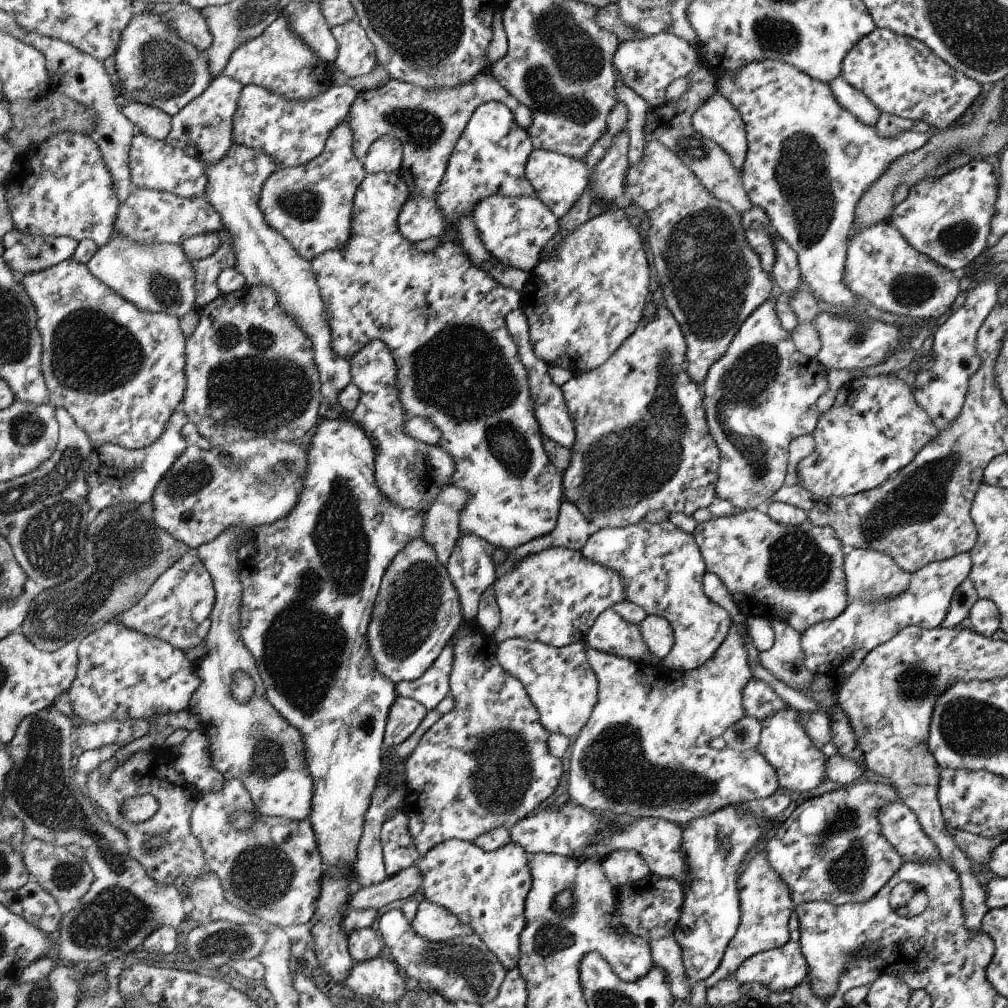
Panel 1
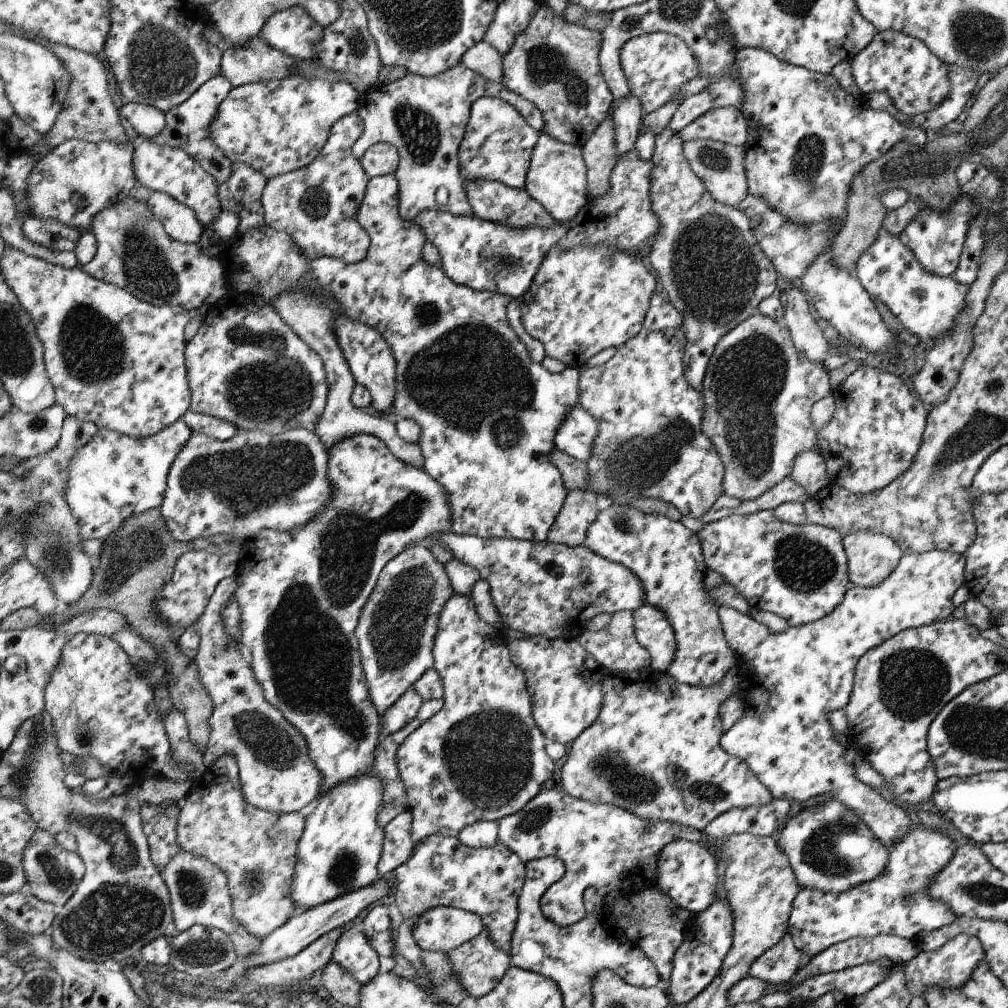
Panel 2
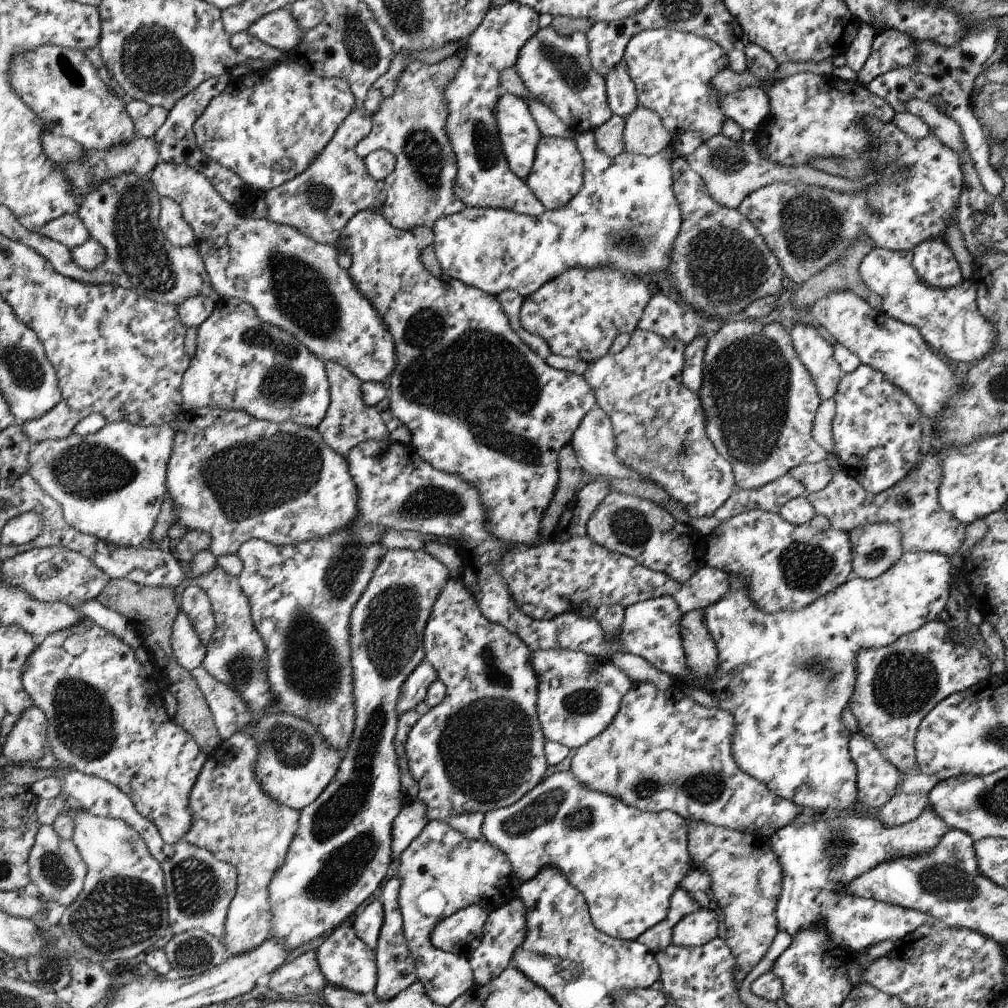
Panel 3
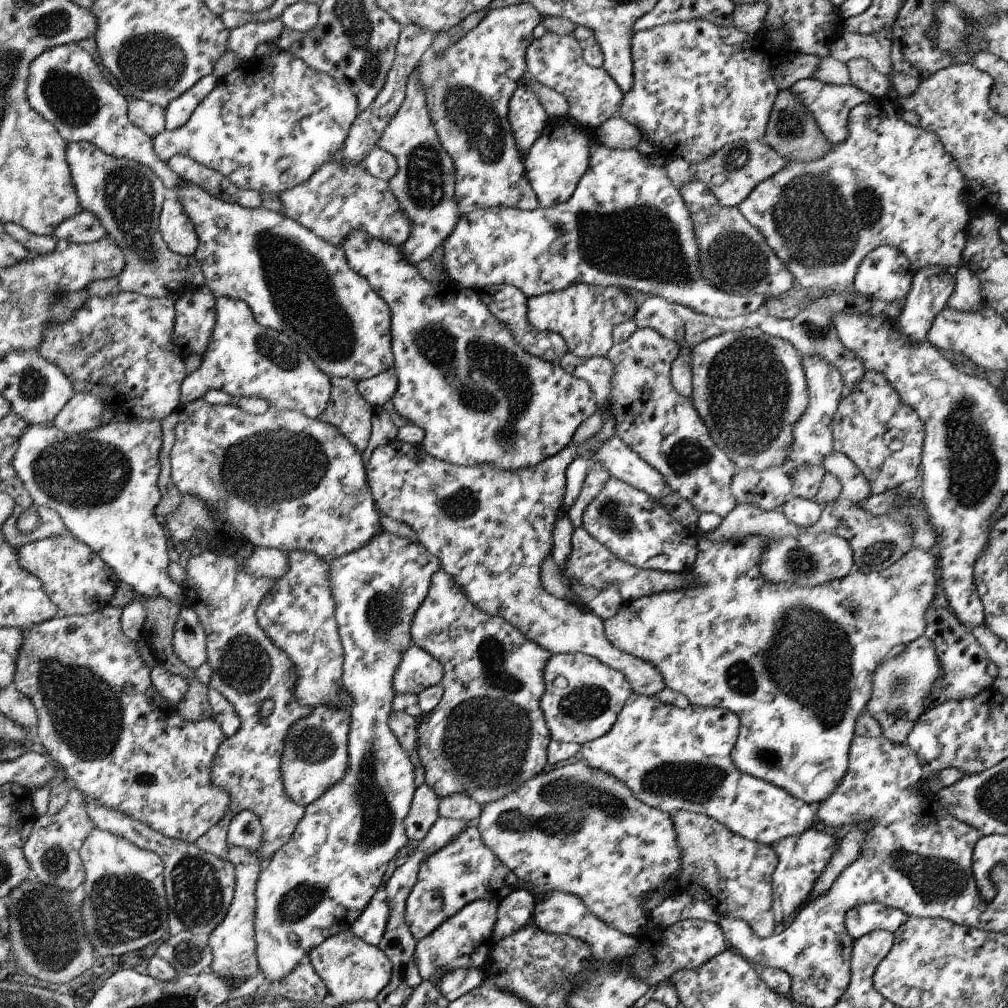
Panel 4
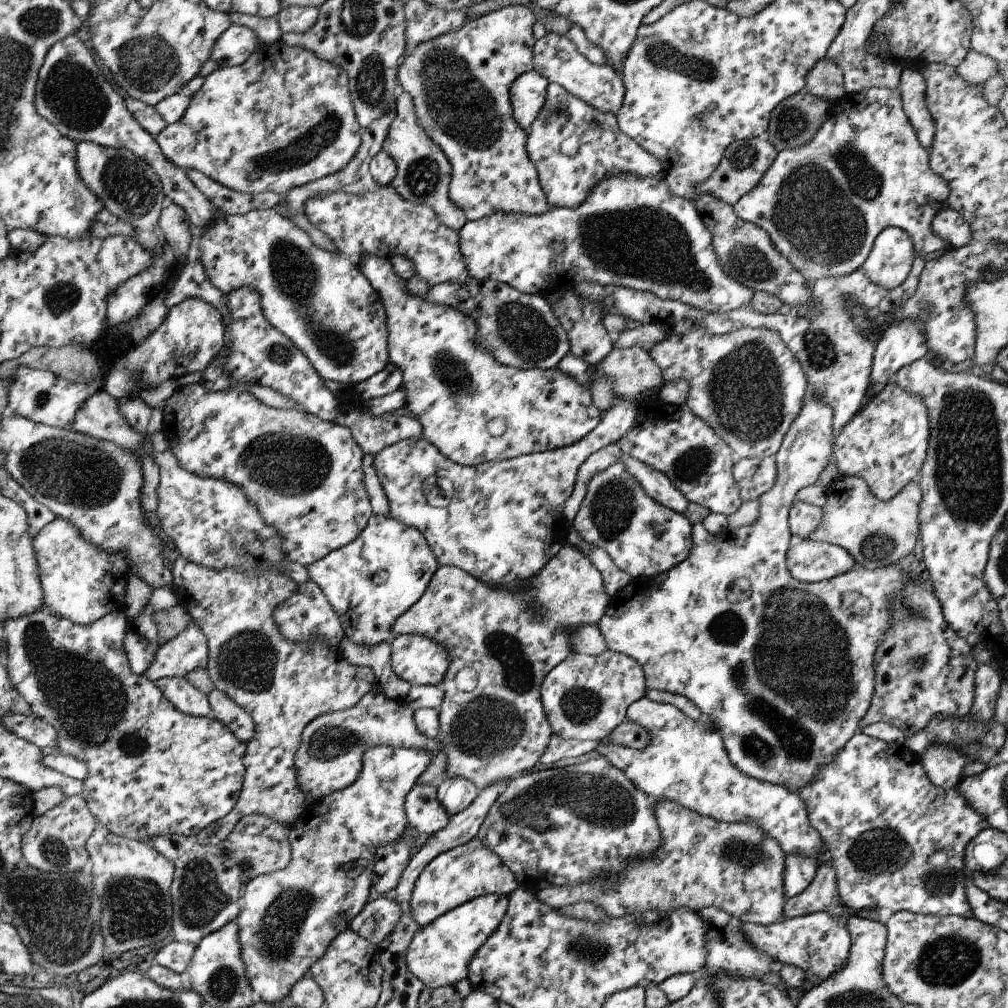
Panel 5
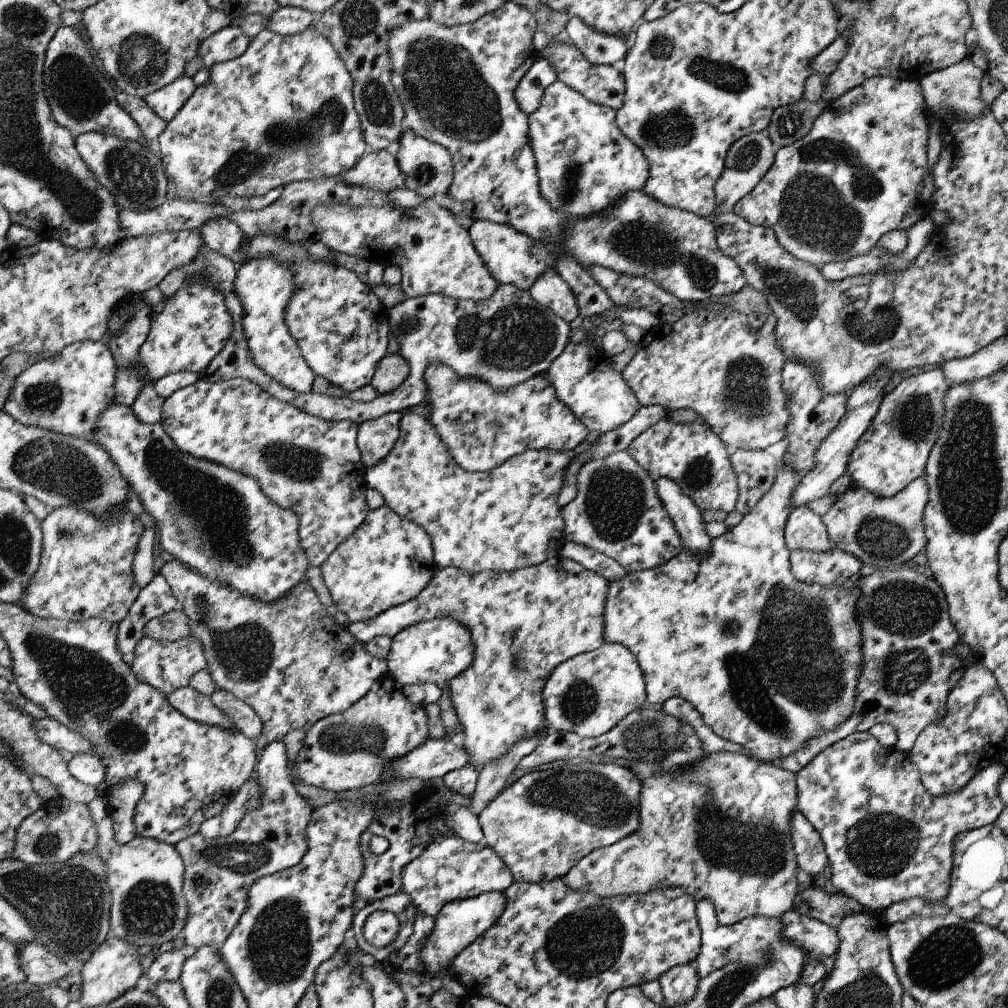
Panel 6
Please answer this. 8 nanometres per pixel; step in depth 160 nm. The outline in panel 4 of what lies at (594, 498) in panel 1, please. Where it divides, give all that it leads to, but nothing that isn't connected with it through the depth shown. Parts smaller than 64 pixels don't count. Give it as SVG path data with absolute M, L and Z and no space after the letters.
M636 328L625 341L613 344L606 354L613 364L610 392L606 411L614 420L617 435L632 451L640 455L649 466L660 471L669 491L677 492L699 513L717 513L721 518L736 508L731 493L731 476L735 466L727 455L713 442L704 421L698 414L690 397L679 394L672 386L671 366L679 356L680 343L663 338L656 330Z

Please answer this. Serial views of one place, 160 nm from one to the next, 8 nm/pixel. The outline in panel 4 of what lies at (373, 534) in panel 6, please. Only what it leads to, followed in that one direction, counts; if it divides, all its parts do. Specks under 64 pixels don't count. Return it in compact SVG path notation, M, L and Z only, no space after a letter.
M382 530L379 535L376 535L367 545L361 549L357 549L353 553L344 555L343 557L329 558L326 560L330 566L330 586L332 597L334 598L336 623L339 627L340 642L344 651L344 662L342 670L342 684L347 693L350 693L352 703L347 708L348 712L348 768L345 771L344 777L336 782L331 788L327 789L316 801L310 802L305 807L304 816L301 817L299 824L292 834L292 838L280 850L277 850L275 856L267 862L267 866L262 868L260 876L256 882L255 900L256 909L254 914L254 941L255 941L255 956L257 964L265 974L265 978L270 982L278 982L286 975L292 972L303 960L307 959L312 948L320 945L327 937L340 933L342 930L349 929L351 922L355 921L360 916L361 911L367 906L367 902L371 900L371 896L375 894L377 886L381 884L383 872L387 862L397 854L397 850L401 850L401 846L407 842L405 836L403 820L411 808L411 800L415 794L415 784L413 782L413 765L403 747L398 742L393 730L389 727L389 716L392 714L392 700L395 694L393 688L393 678L397 674L398 665L401 662L402 655L410 648L412 644L410 637L410 627L414 620L414 615L420 608L425 595L427 594L430 580L433 574L440 569L440 559L433 555L421 543L414 543L406 538L399 538L397 535L391 535Z

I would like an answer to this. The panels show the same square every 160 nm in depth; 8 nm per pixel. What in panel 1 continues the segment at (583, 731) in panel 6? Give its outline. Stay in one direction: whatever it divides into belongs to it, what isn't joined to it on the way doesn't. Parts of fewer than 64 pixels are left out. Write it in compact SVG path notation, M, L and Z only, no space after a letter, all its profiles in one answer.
M515 637L497 645L497 662L505 673L516 678L537 711L539 724L550 733L575 736L588 721L596 703L596 678L584 654L584 642L562 647Z

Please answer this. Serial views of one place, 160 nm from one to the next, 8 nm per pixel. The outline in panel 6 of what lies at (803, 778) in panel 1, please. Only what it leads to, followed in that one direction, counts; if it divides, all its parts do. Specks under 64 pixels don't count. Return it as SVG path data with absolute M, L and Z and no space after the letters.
M779 463L771 486L762 494L755 506L747 514L742 515L741 520L732 529L727 528L723 534L711 539L708 553L694 555L683 550L661 566L627 573L623 578L608 584L604 606L604 642L619 643L636 655L636 661L644 675L644 695L647 705L658 707L671 697L679 697L687 703L692 703L692 707L701 715L702 721L718 736L744 748L751 759L761 763L771 763L776 759L788 757L801 750L808 741L843 725L854 712L858 678L862 670L862 630L857 616L860 588L852 583L844 586L804 583L798 581L789 571L789 549L784 542L784 526L792 508L790 497L802 478L803 474L791 465Z

